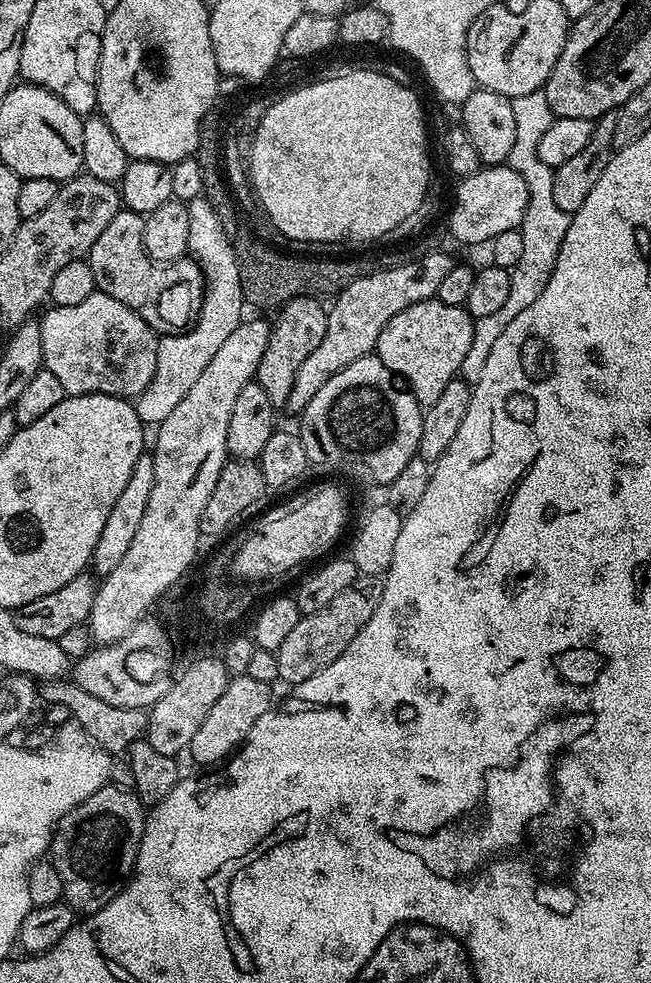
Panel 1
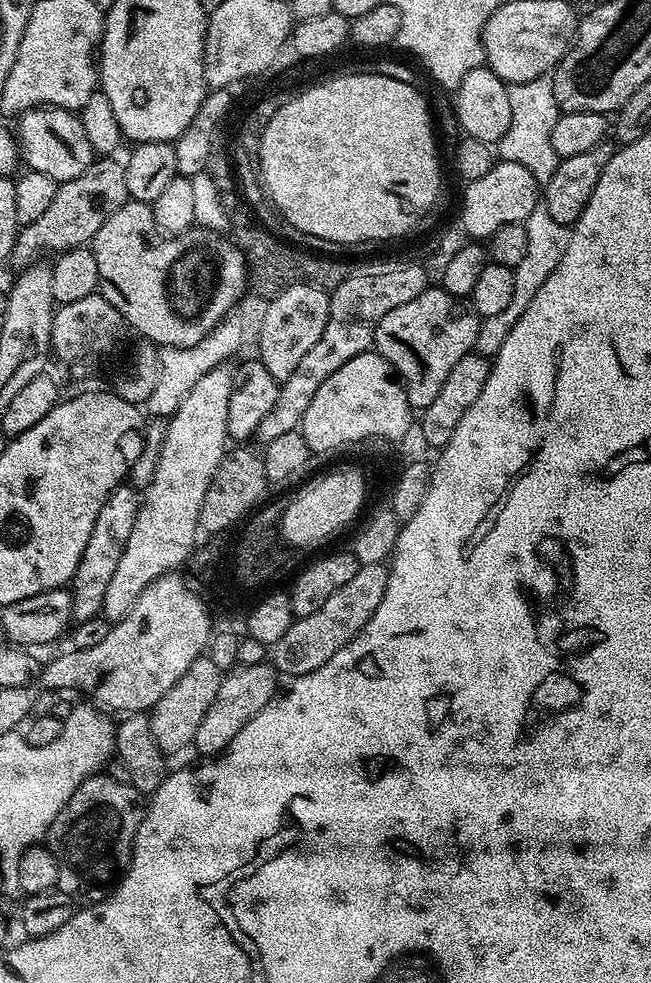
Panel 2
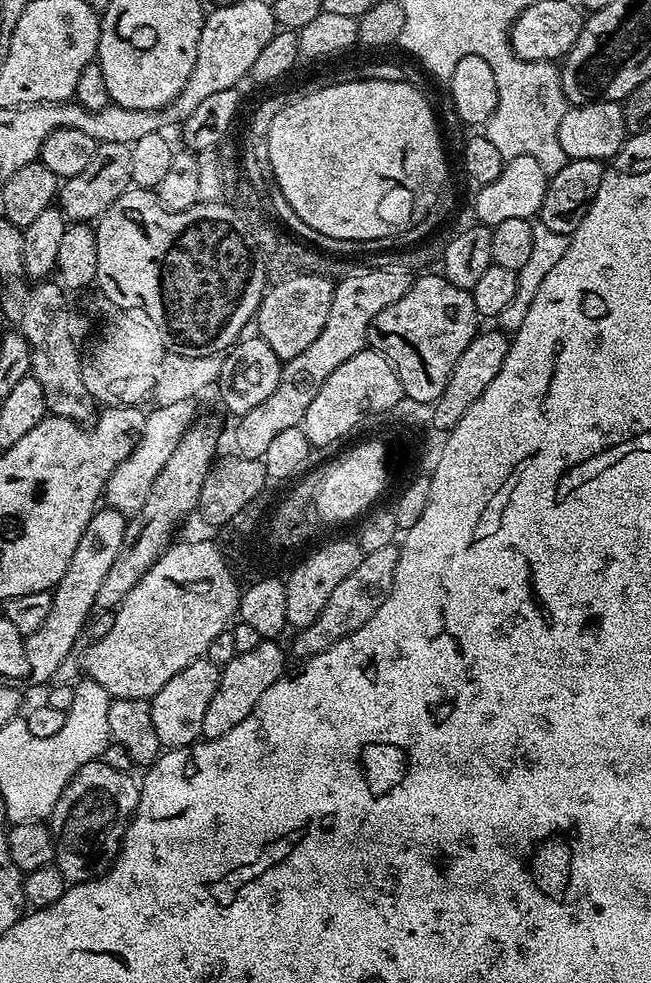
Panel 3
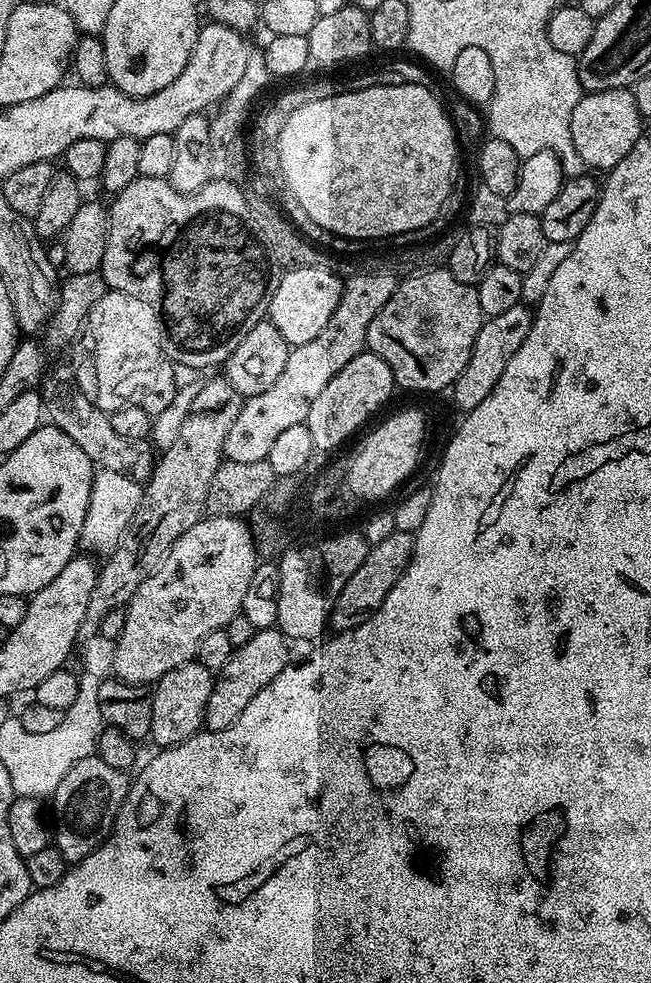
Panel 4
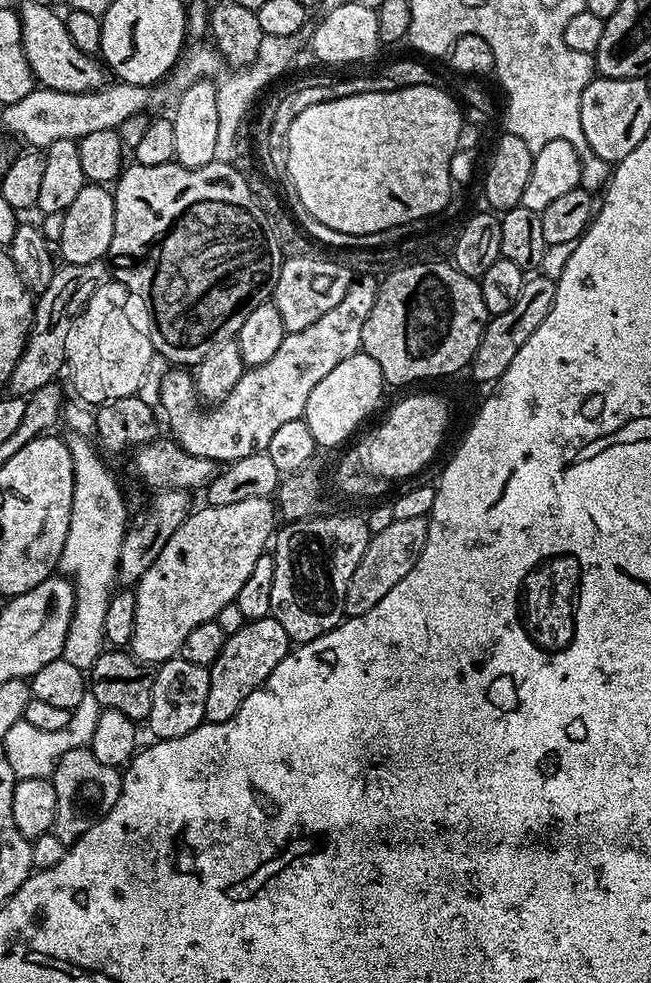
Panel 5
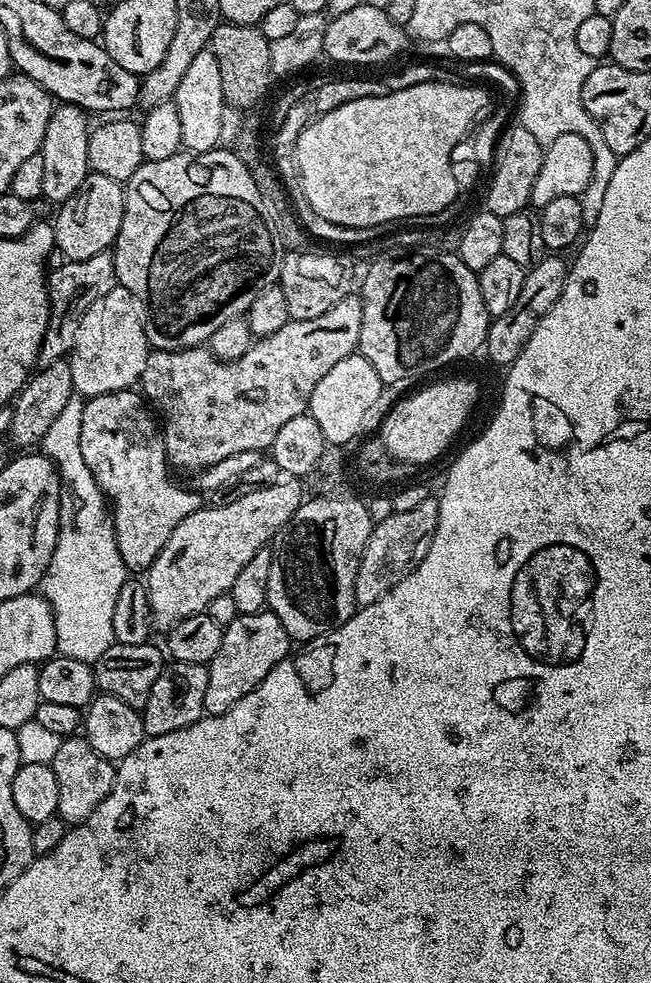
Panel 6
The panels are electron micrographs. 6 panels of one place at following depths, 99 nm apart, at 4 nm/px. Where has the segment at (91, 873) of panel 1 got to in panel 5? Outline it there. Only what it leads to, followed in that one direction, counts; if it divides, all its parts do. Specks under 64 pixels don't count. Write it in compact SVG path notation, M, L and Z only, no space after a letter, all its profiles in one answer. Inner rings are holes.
M91 747L71 748L60 756L56 769L51 774L54 794L58 794L58 810L54 810L52 831L66 846L71 846L90 826L98 823L118 802L122 787L122 776L117 769L98 762Z

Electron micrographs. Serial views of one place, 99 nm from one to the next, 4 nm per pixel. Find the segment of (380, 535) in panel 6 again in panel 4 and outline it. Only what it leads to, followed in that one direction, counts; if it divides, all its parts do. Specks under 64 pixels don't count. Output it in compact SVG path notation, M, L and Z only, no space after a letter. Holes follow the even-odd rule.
M394 531L382 542L369 547L366 558L362 558L362 566L358 566L358 570L350 574L350 582L342 586L342 594L338 594L334 602L334 610L328 622L336 632L345 632L354 626L362 626L362 622L366 622L366 618L370 618L370 614L374 614L374 610L378 610L382 602L386 602L386 594L394 590L394 582L402 578L406 566L412 561L413 539L411 532Z

